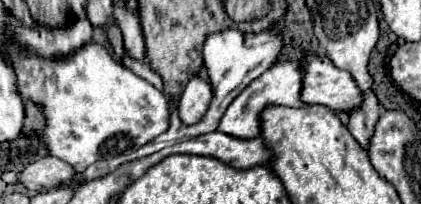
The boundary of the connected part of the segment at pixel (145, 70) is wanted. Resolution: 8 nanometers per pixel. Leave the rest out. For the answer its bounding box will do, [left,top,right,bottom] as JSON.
[122,55,163,91]

